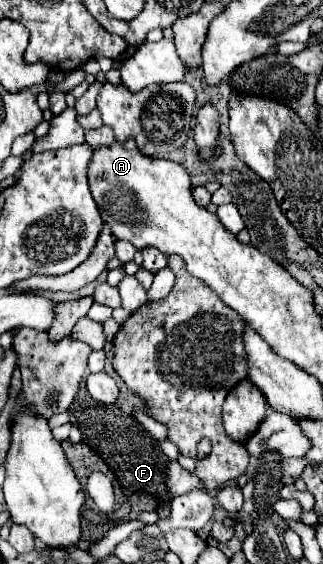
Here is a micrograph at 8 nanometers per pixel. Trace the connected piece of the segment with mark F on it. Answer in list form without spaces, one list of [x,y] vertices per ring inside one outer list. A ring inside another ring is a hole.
[[[84,386],[80,388],[80,392],[84,396],[70,404],[68,414],[70,414],[70,422],[78,426],[78,430],[82,432],[82,442],[74,446],[74,450],[66,450],[66,456],[72,462],[76,478],[80,480],[82,488],[92,472],[106,474],[114,484],[116,504],[120,506],[128,502],[132,506],[132,512],[124,520],[132,520],[142,510],[148,512],[158,510],[164,502],[170,502],[170,498],[166,498],[168,494],[166,464],[170,460],[162,452],[158,440],[134,416],[126,414],[122,408],[118,406],[106,408],[94,402],[90,396],[86,396],[88,392]]]

